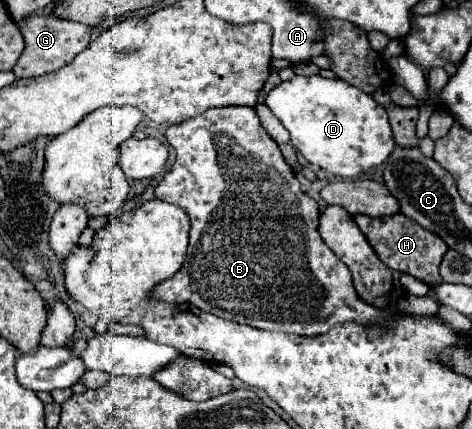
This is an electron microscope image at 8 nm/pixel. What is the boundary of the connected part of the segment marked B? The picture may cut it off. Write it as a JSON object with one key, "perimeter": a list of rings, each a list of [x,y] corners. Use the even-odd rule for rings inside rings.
{"perimeter":[[[221,107],[221,109],[211,109],[191,121],[179,123],[179,125],[171,125],[165,131],[167,141],[171,143],[171,147],[175,149],[177,157],[175,163],[171,167],[171,171],[163,177],[163,181],[159,183],[159,187],[155,189],[155,197],[163,199],[167,203],[175,203],[179,207],[183,207],[189,217],[191,217],[191,231],[189,231],[189,249],[187,249],[187,261],[183,263],[183,269],[163,281],[159,285],[159,289],[155,289],[155,297],[167,301],[167,303],[191,303],[195,307],[199,307],[201,311],[213,313],[221,319],[231,319],[235,323],[245,323],[251,325],[255,329],[263,329],[263,331],[283,331],[283,333],[295,333],[295,335],[307,335],[307,337],[317,337],[317,335],[325,335],[329,329],[333,329],[335,325],[353,321],[365,327],[383,327],[389,325],[389,321],[395,317],[395,311],[387,311],[387,309],[377,309],[373,305],[367,305],[355,291],[353,281],[351,281],[351,273],[347,269],[347,265],[323,243],[317,225],[319,225],[319,209],[317,203],[307,197],[301,191],[301,185],[295,177],[295,171],[285,163],[277,143],[267,135],[267,131],[263,129],[263,125],[259,123],[255,111],[251,107]]]}

